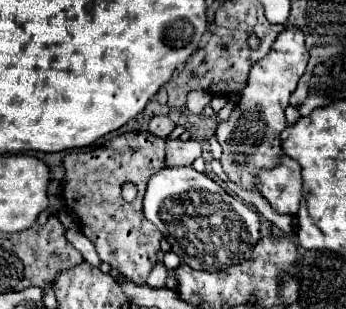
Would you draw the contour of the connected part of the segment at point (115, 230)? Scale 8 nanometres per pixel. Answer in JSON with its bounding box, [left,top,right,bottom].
[62,133,166,285]

